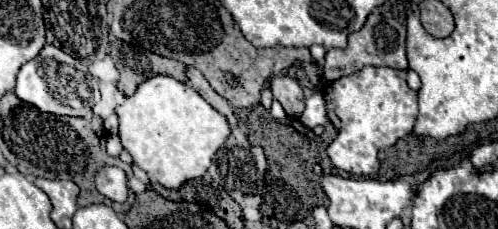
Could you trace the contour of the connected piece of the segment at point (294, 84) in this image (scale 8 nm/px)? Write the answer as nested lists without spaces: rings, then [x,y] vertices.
[[[275,76],[271,80],[273,98],[277,98],[289,118],[299,118],[305,110],[305,96],[299,82],[291,76]]]

